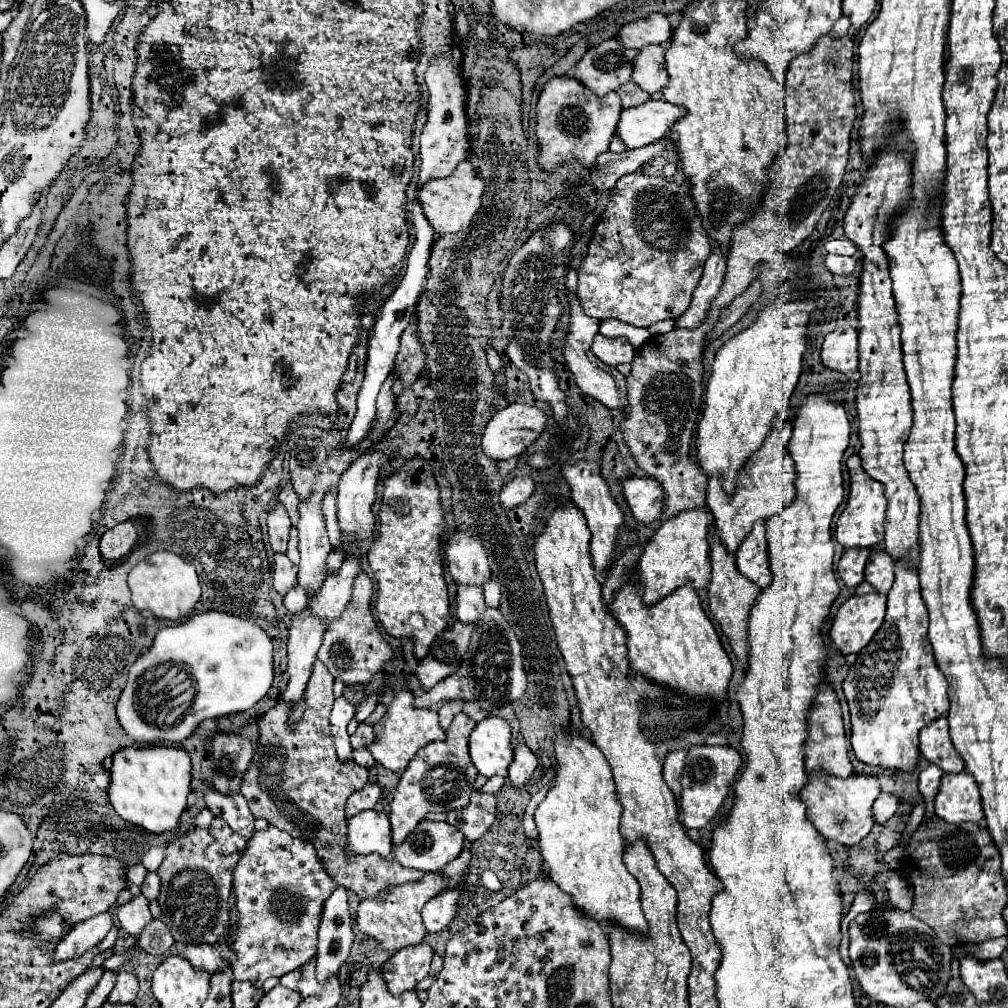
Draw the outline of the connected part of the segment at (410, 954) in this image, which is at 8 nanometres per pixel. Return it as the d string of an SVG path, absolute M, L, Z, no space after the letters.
M425 942L403 948L401 952L395 952L383 964L383 976L387 980L389 990L395 994L401 994L405 990L415 988L415 984L429 974L433 954L435 954L433 948Z

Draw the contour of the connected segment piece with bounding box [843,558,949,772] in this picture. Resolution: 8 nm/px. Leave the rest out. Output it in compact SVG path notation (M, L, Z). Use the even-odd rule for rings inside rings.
M905 558L895 560L895 582L887 594L887 616L883 626L877 630L867 648L857 654L857 660L843 682L843 692L851 708L851 748L855 756L871 766L911 772L919 760L919 730L929 724L929 720L947 714L949 698L947 680L935 664L931 642L927 638L927 608L921 600L917 570L911 568Z

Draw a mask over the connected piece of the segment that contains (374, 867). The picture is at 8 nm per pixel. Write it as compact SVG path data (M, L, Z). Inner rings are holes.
M317 660L313 664L313 674L311 674L309 688L307 688L307 708L305 708L301 722L297 724L297 728L291 730L287 726L287 712L285 712L285 708L281 708L281 704L271 708L259 722L261 738L259 738L259 746L257 746L257 752L253 758L253 766L249 766L249 770L245 772L245 778L241 784L241 794L247 798L249 808L255 818L265 818L269 824L277 826L279 830L289 832L293 838L301 838L301 840L313 844L313 848L317 848L317 854L321 856L321 860L325 864L325 870L335 878L337 884L357 892L359 898L377 896L389 884L405 884L405 882L419 880L423 876L423 872L405 868L405 866L397 864L395 860L385 860L383 856L377 856L377 854L365 854L365 856L363 854L353 854L353 856L347 854L345 804L347 804L347 798L353 792L361 790L369 780L367 780L367 768L357 766L353 760L345 762L345 764L337 760L333 736L331 736L331 728L329 728L329 714L331 714L333 702L335 702L333 676L329 676L327 668Z

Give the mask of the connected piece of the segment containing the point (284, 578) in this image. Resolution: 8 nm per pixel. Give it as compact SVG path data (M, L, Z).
M275 554L273 586L281 596L285 596L291 588L297 586L297 566L291 564L285 554Z

